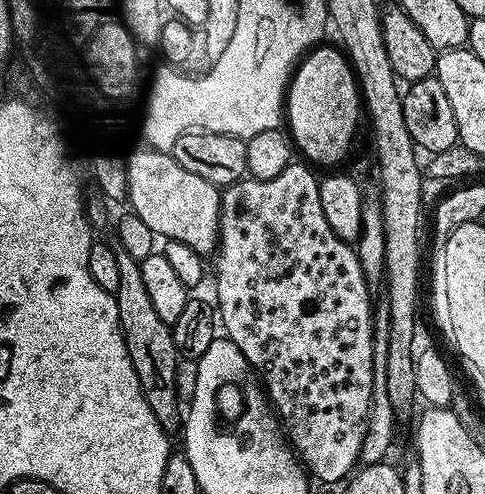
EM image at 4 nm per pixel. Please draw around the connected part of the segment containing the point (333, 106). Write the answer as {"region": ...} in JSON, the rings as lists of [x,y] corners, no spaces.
{"region":[[[320,45],[300,61],[285,99],[285,118],[291,121],[290,137],[308,163],[331,166],[347,154],[361,114],[361,91],[351,63],[342,49]]]}

